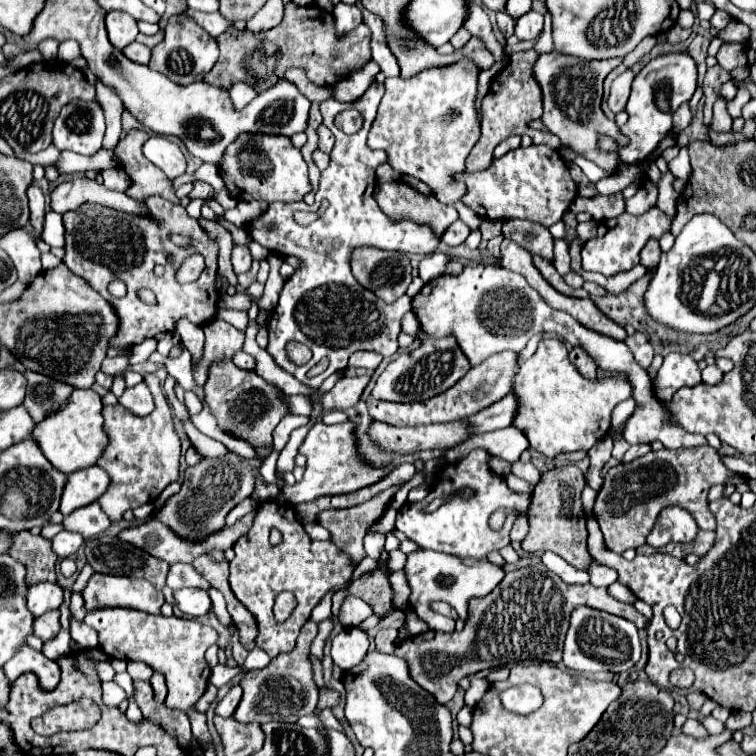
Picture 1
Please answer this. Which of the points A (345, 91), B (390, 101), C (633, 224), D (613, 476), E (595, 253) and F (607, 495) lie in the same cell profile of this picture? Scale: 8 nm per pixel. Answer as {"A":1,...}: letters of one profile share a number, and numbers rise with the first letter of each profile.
{"A":1,"B":2,"C":3,"D":4,"E":3,"F":4}

